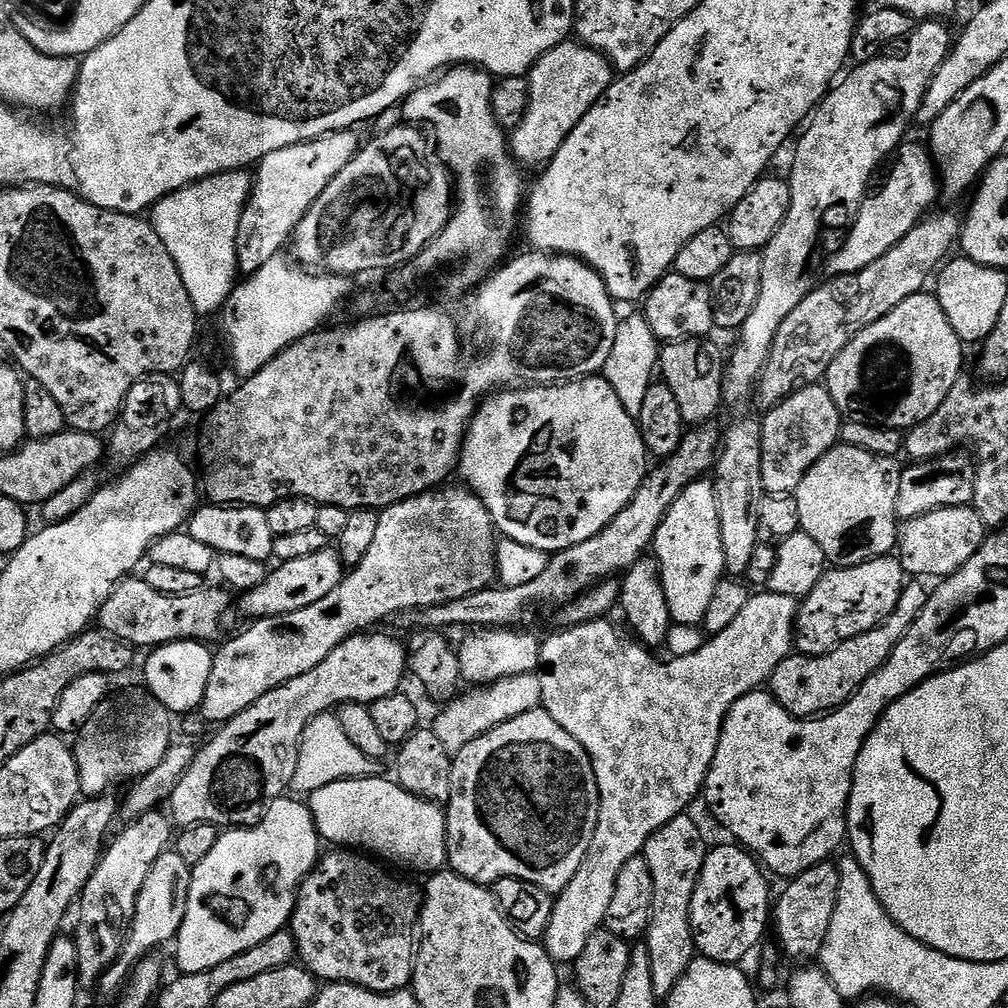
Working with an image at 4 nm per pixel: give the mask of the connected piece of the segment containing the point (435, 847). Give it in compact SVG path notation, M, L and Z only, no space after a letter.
M369 774L356 780L330 782L330 786L322 786L322 790L307 793L306 803L321 841L328 843L329 840L332 846L371 854L389 865L397 864L412 872L435 874L445 867L448 821L441 805L410 794L395 779L383 780Z

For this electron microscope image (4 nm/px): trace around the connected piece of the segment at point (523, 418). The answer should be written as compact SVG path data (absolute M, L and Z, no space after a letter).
M603 375L586 376L583 380L569 380L547 386L520 386L515 390L504 390L499 394L489 395L477 408L460 445L458 476L460 472L461 478L464 479L461 481L479 496L492 516L492 523L495 524L496 531L501 537L522 542L522 546L534 546L534 550L542 550L549 554L561 552L570 546L578 546L578 542L594 538L594 534L598 534L607 524L611 524L616 517L616 513L622 507L620 484L628 484L632 480L632 440L634 444L639 438L639 423L623 409L618 395Z

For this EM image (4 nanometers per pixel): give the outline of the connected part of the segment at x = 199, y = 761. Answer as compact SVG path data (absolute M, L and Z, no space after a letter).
M357 634L343 640L314 670L306 670L306 674L290 678L270 694L262 694L254 706L223 725L217 731L220 733L197 751L186 774L174 786L166 801L171 819L180 826L260 823L266 805L291 789L300 739L314 717L331 713L342 704L370 705L378 698L393 695L404 676L406 680L405 645L392 636L372 635L376 634Z

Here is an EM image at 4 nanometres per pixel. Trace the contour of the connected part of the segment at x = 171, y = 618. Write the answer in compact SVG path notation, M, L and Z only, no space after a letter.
M125 578L100 608L98 624L103 631L126 641L136 650L151 650L176 640L212 642L220 632L228 607L234 604L233 597L223 587L215 587L205 586L190 594L158 594L143 578Z

